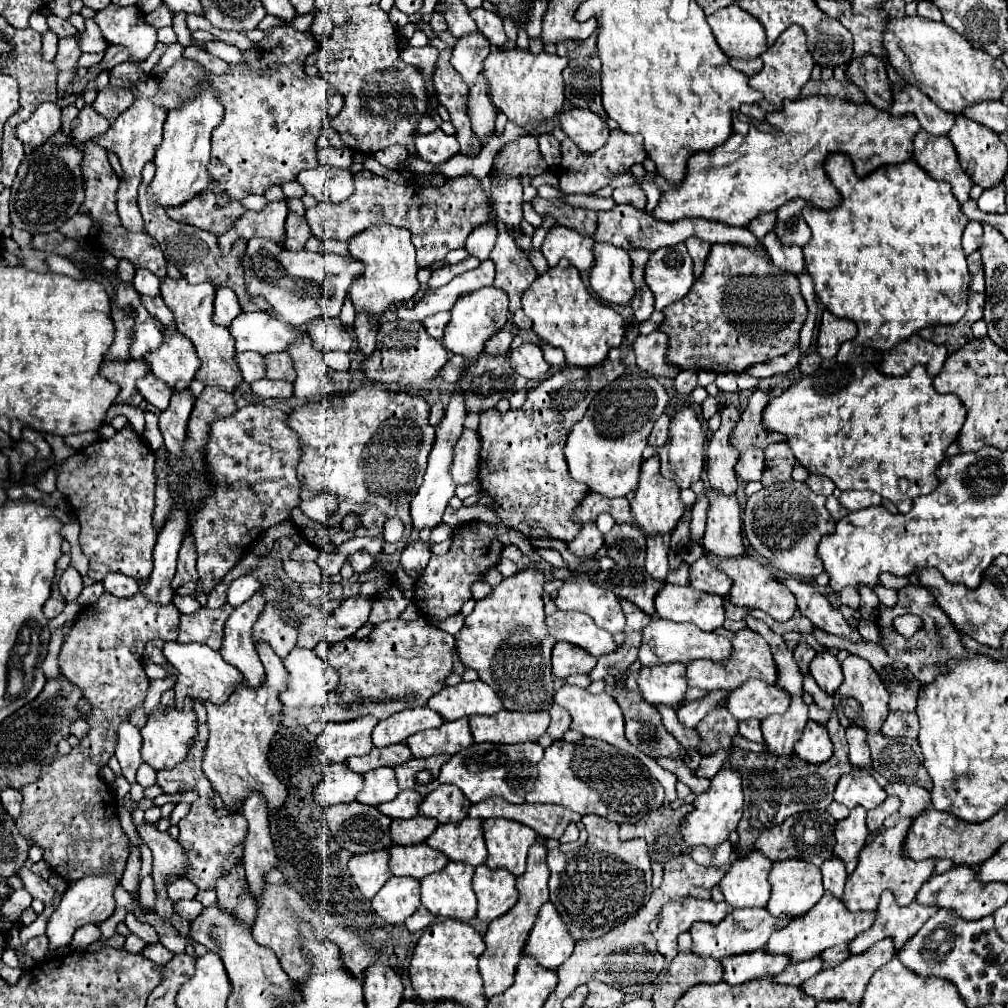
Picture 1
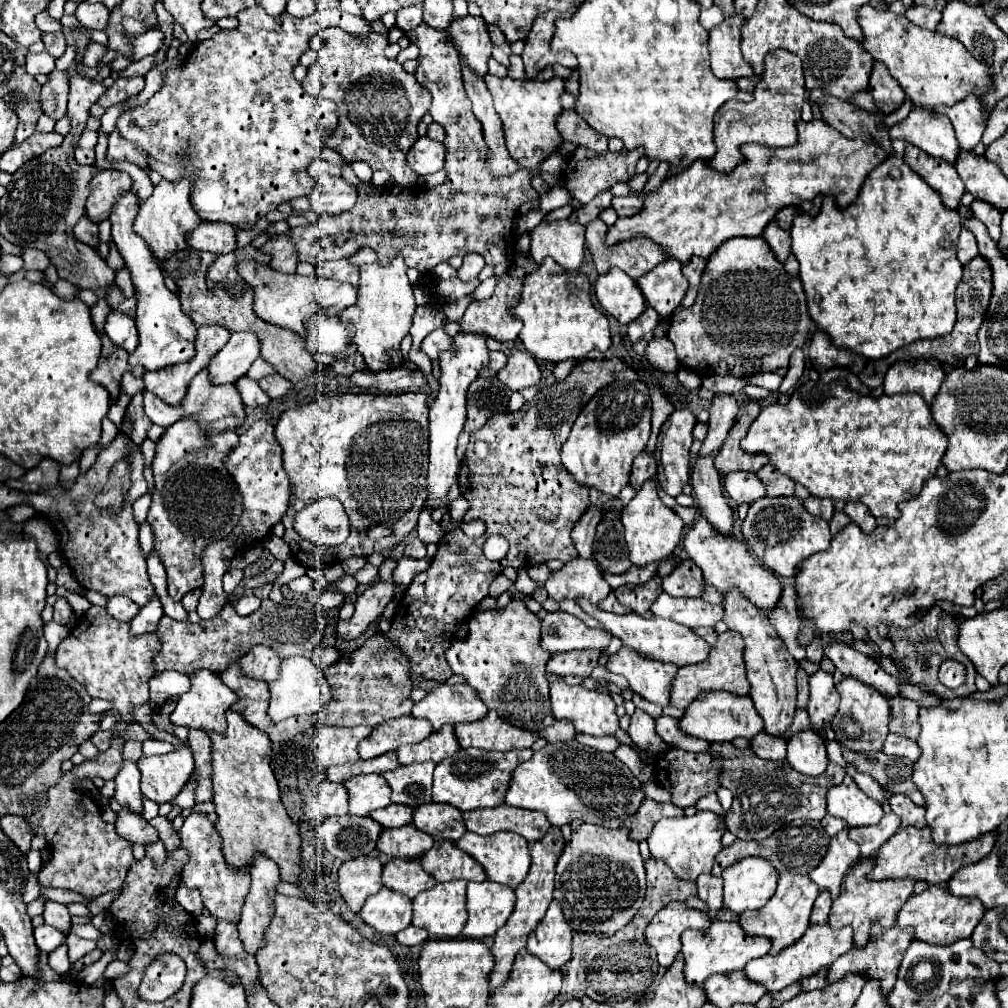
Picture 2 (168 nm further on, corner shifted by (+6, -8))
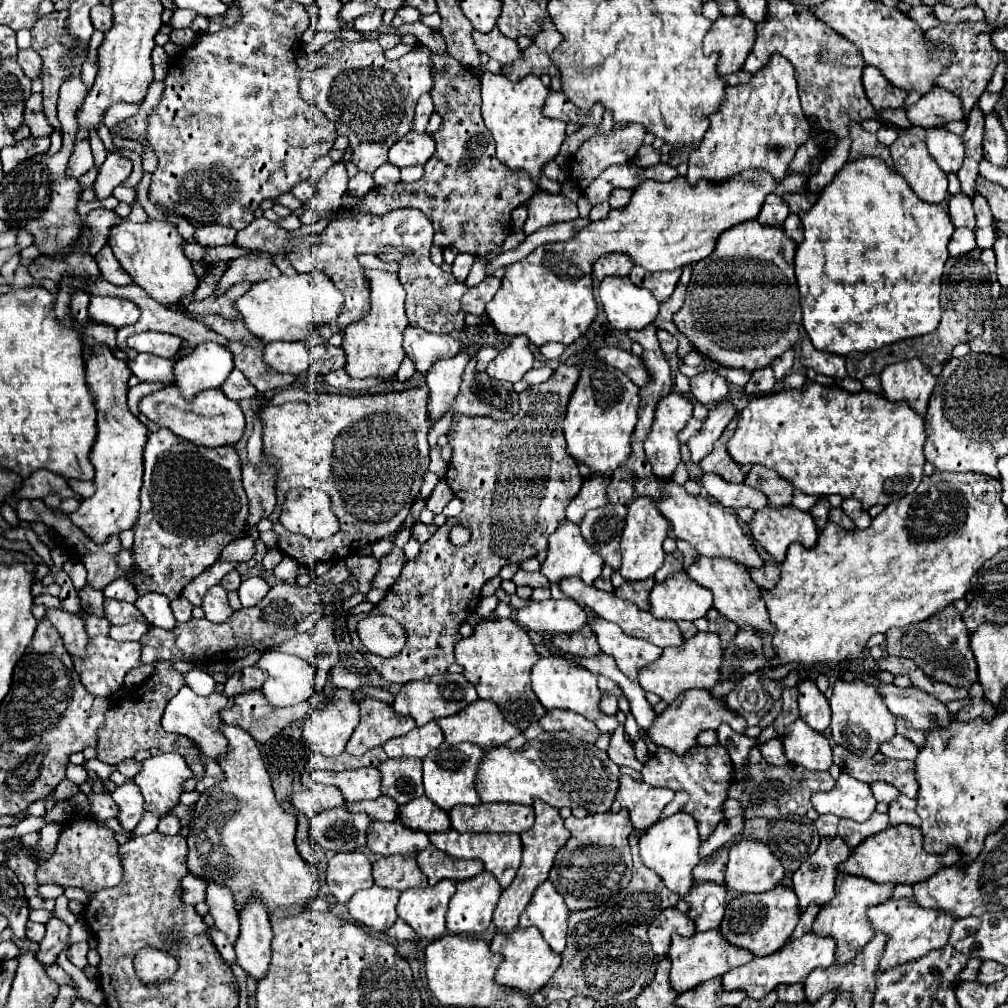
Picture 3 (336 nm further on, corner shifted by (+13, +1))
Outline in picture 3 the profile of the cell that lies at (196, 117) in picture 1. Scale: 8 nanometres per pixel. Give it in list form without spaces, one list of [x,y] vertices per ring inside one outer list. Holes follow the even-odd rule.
[[[123,220],[119,226],[111,230],[109,236],[109,246],[123,270],[133,278],[137,286],[141,286],[153,300],[157,300],[163,306],[173,306],[181,302],[187,294],[195,292],[199,284],[191,268],[191,262],[183,254],[181,244],[185,244],[185,240],[179,236],[177,228],[169,222],[159,220],[141,224]]]

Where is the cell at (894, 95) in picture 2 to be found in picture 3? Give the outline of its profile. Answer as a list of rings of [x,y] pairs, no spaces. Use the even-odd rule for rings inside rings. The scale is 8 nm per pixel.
[[[867,66],[867,68],[863,70],[863,86],[865,86],[865,92],[867,92],[869,102],[871,102],[877,110],[903,108],[903,104],[905,104],[907,92],[901,90],[901,88],[893,88],[893,86],[883,78],[883,74],[881,74],[877,68],[873,68],[873,66]]]

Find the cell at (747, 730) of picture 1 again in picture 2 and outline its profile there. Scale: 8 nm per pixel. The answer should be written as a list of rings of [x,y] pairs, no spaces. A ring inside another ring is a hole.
[[[758,733],[756,737],[752,737],[750,749],[762,759],[782,761],[786,757],[786,741],[782,741],[780,737],[770,737],[768,733]]]

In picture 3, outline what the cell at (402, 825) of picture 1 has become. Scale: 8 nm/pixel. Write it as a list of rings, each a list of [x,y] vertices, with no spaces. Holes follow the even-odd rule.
[[[371,822],[367,828],[367,848],[373,854],[417,856],[417,852],[421,852],[421,848],[427,848],[427,846],[429,846],[429,838],[425,832],[413,832],[413,830],[405,828],[401,822]]]

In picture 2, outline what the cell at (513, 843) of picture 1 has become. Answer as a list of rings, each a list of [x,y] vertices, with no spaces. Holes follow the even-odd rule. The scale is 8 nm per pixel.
[[[464,833],[458,841],[456,847],[460,847],[462,851],[466,851],[468,855],[472,855],[486,871],[486,877],[490,881],[496,881],[500,885],[506,885],[510,889],[516,889],[528,869],[530,869],[530,851],[528,851],[528,841],[524,837],[520,837],[518,833],[492,833],[492,835],[476,835],[476,833]]]

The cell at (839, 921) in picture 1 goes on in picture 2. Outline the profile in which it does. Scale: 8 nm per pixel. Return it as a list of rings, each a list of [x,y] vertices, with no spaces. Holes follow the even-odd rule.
[[[828,923],[810,925],[810,929],[800,937],[800,941],[796,941],[796,945],[782,949],[776,957],[766,955],[766,957],[760,957],[756,961],[750,961],[744,967],[744,973],[748,979],[762,983],[768,991],[780,991],[780,989],[792,985],[794,981],[802,981],[804,977],[814,975],[820,967],[830,965],[834,959],[838,959],[840,955],[844,955],[852,947],[854,947],[854,941],[852,941],[852,929],[850,927],[842,927],[840,931],[834,931]]]

